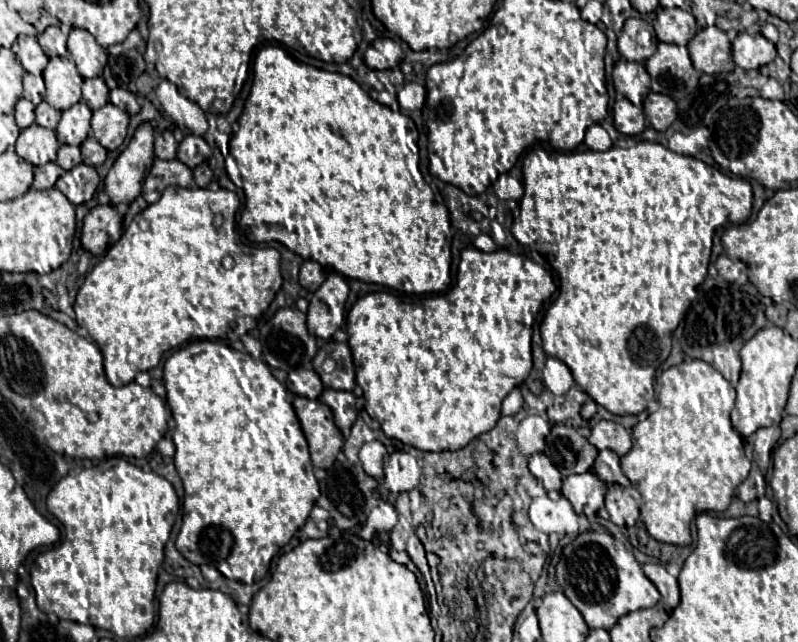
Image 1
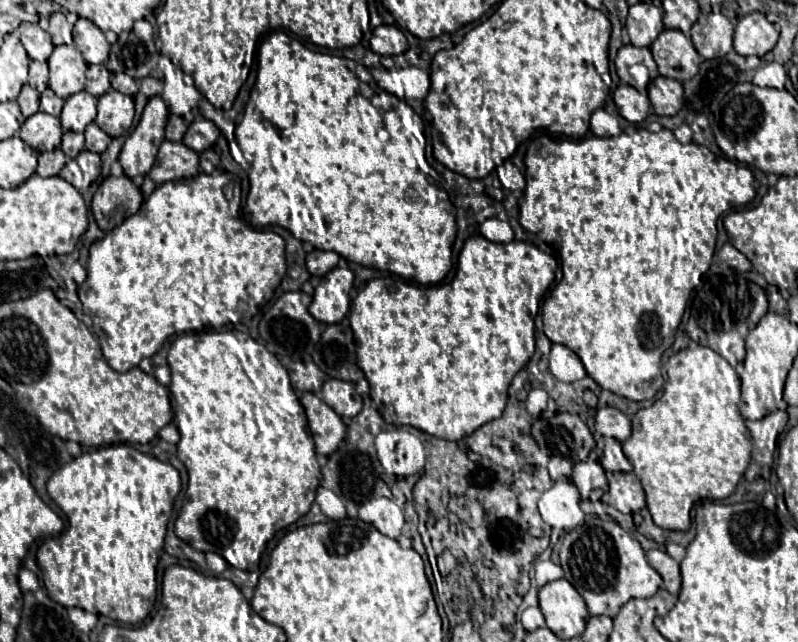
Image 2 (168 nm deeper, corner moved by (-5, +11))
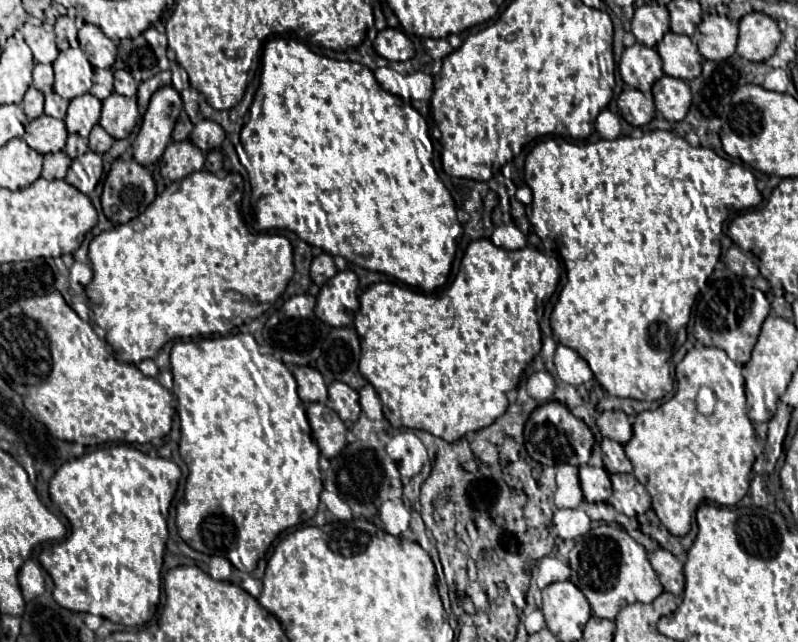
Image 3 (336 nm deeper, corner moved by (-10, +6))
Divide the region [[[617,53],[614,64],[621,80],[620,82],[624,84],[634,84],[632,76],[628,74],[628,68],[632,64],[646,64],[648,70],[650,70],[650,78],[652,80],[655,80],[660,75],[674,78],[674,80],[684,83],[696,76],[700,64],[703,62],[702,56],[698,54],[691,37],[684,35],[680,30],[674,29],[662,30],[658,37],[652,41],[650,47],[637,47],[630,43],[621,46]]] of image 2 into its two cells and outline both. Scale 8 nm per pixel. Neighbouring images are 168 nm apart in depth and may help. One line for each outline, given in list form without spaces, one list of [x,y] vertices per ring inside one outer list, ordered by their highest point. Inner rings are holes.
[[[665,29],[650,44],[660,76],[687,82],[696,76],[703,59],[693,40],[680,30]]]
[[[630,43],[621,46],[617,53],[614,64],[621,83],[634,84],[632,76],[628,74],[628,68],[632,64],[646,64],[648,70],[650,70],[650,78],[652,80],[659,76],[657,64],[650,47],[637,47]]]

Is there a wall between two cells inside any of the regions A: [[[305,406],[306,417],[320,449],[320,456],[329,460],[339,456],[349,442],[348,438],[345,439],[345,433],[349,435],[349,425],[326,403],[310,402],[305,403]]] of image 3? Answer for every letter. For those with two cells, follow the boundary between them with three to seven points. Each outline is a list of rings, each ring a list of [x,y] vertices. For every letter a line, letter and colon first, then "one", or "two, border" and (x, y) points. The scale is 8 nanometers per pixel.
A: one

